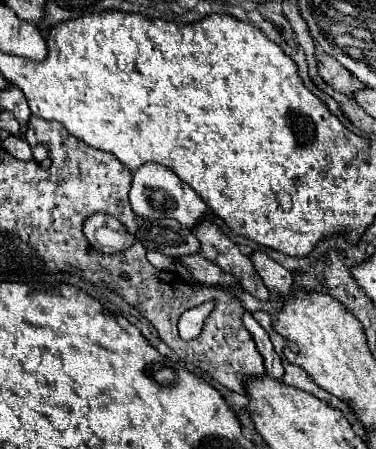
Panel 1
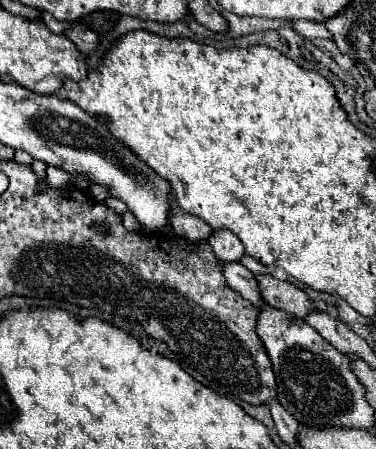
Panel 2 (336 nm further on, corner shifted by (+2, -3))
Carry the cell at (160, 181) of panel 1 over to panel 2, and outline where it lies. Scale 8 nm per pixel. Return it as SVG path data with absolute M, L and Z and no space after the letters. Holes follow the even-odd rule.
M216 229L208 237L208 243L220 261L238 261L246 251L242 241L228 229Z

